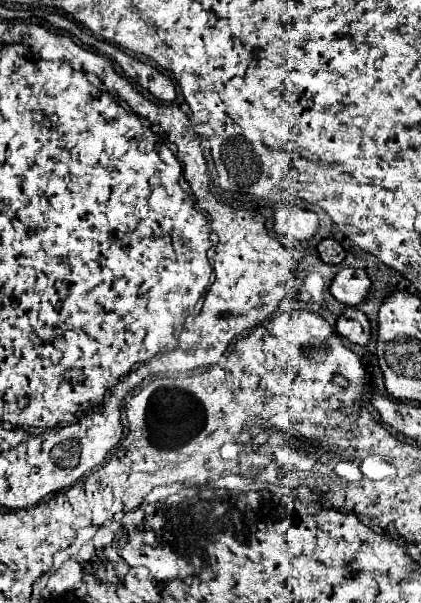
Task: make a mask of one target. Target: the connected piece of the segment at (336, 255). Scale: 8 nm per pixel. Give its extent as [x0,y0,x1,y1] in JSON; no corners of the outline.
[317,238,345,264]

